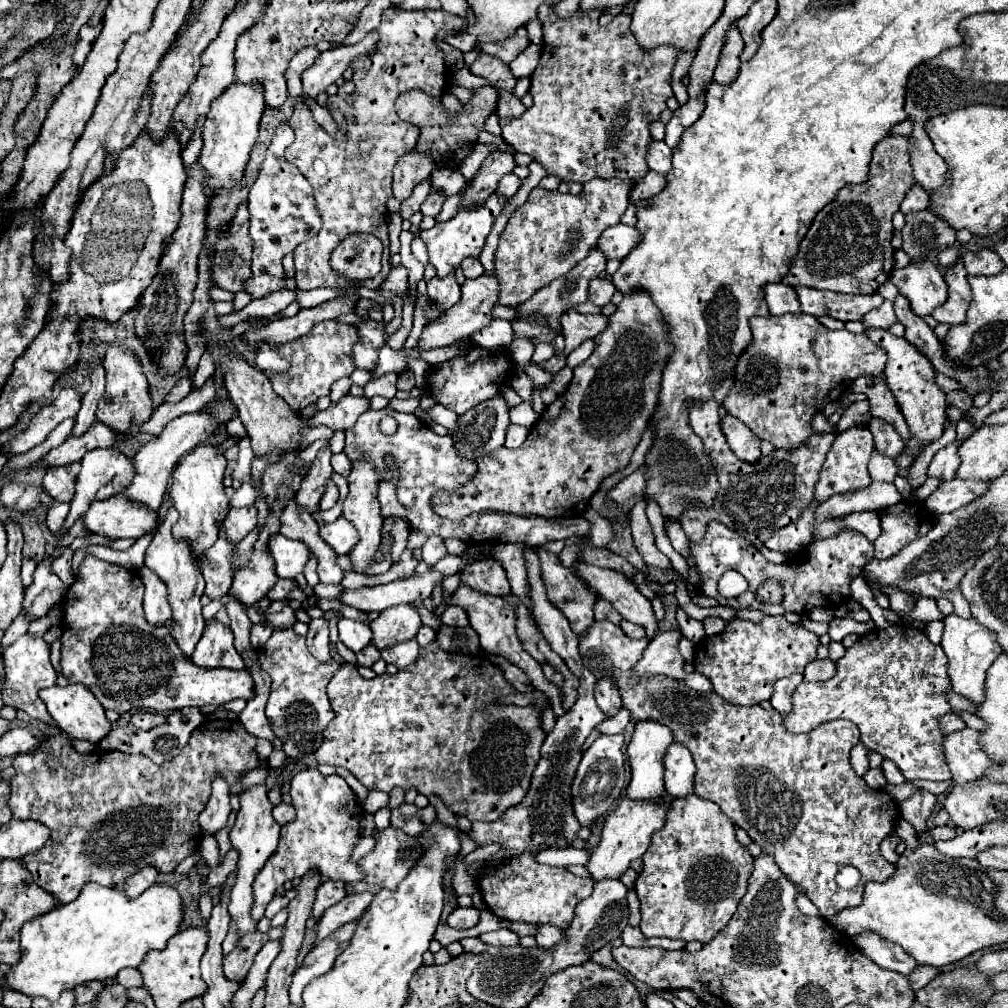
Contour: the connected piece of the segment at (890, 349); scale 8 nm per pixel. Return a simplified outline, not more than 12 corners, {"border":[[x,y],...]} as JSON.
{"border":[[865,334],[889,356],[885,380],[917,460],[943,436],[945,392],[935,370],[905,338]]}

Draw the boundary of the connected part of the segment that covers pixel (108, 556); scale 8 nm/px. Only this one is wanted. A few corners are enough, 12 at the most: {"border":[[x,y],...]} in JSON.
{"border":[[141,536],[129,550],[89,545],[86,552],[137,572],[143,566],[149,536]]}

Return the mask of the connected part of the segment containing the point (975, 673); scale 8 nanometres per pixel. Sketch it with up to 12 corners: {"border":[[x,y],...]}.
{"border":[[949,614],[941,646],[951,690],[979,706],[1001,654],[973,618]]}

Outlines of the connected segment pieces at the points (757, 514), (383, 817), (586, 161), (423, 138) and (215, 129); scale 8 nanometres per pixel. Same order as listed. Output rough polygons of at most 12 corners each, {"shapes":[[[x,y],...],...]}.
{"shapes":[[[713,400],[689,420],[717,468],[713,508],[681,526],[699,544],[709,522],[763,542],[813,500],[835,434],[757,464],[731,452]],[[381,808],[375,812],[377,832],[389,826],[391,808]],[[541,4],[503,140],[565,182],[639,182],[677,48]],[[493,86],[449,114],[423,90],[395,102],[421,130],[415,150],[457,170],[497,108]],[[231,84],[203,122],[203,192],[235,188],[265,110]]]}

